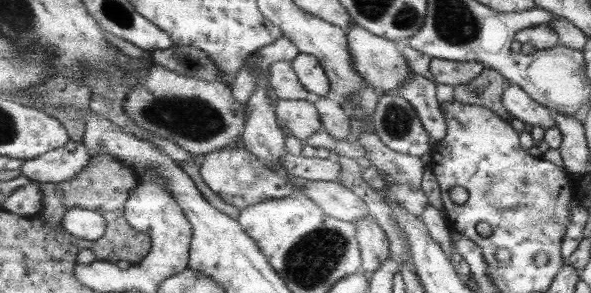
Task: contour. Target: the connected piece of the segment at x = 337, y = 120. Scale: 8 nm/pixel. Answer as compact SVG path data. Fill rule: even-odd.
M326 95L318 97L315 104L321 115L321 122L325 125L324 129L337 140L347 138L351 131L352 117L342 103L332 95Z

